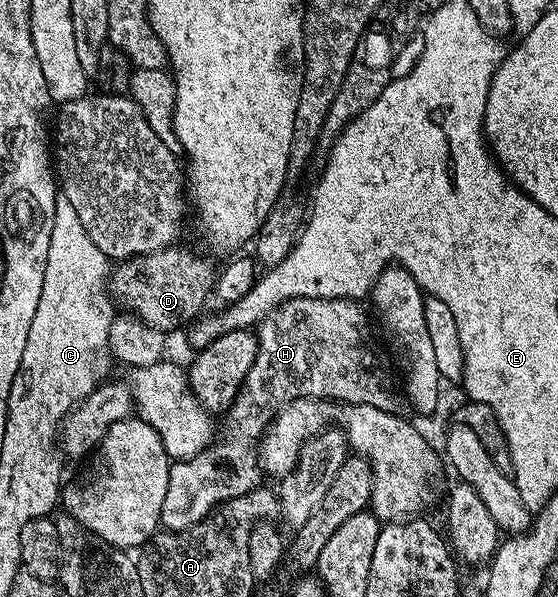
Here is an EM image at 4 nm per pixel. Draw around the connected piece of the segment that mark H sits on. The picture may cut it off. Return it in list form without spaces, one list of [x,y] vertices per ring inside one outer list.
[[[345,295],[327,299],[296,297],[278,305],[262,318],[255,329],[257,335],[255,361],[251,363],[251,371],[247,371],[247,379],[224,418],[225,434],[222,437],[220,434],[213,444],[199,451],[199,455],[186,461],[173,461],[170,464],[167,495],[163,498],[161,512],[161,525],[166,530],[176,531],[191,527],[203,520],[210,511],[222,505],[224,501],[249,493],[262,484],[263,470],[255,446],[284,405],[290,405],[300,397],[314,399],[345,397],[341,399],[349,403],[379,407],[388,413],[398,412],[396,395],[388,393],[381,386],[385,373],[377,369],[377,353],[369,342],[369,325],[365,322],[365,309],[353,301],[348,301],[347,297]]]

